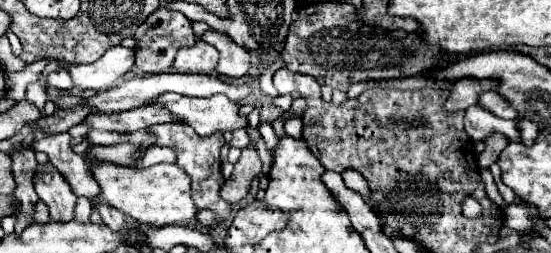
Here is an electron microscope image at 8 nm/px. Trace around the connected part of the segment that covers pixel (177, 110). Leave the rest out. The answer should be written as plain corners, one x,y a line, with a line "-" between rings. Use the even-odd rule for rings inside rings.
164,93
152,103
164,105
180,123
190,125
198,135
206,137
214,131
234,131
246,127
248,119
238,113
240,103
230,101
226,95
212,95
206,99

